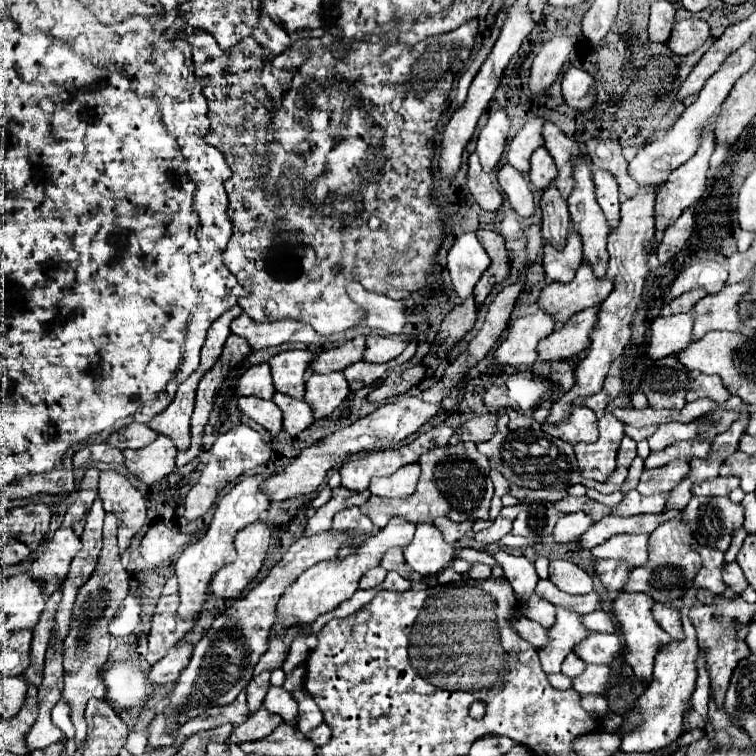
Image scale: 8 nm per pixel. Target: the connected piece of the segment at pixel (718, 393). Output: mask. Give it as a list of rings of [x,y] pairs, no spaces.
[[[701,373],[693,381],[693,387],[689,389],[687,401],[695,401],[695,399],[701,399],[701,397],[707,397],[707,399],[713,399],[717,403],[723,403],[723,401],[727,401],[729,391],[725,389],[725,385],[721,383],[719,377],[715,377],[715,375],[703,375]]]

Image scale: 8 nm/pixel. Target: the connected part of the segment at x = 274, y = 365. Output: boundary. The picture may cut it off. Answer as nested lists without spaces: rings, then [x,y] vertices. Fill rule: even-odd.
[[[289,349],[281,351],[269,359],[273,385],[277,391],[291,395],[295,399],[303,399],[305,395],[305,373],[309,371],[311,361],[315,359],[313,351]]]

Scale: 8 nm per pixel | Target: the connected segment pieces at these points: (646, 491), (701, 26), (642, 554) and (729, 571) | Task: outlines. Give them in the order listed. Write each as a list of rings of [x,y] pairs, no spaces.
[[[675,459],[659,469],[645,469],[641,475],[641,481],[637,485],[637,491],[643,495],[653,495],[653,493],[669,493],[687,477],[691,471],[689,461],[685,459]]]
[[[687,17],[675,23],[667,45],[677,55],[687,55],[695,51],[709,37],[709,25],[699,17]]]
[[[647,533],[635,535],[617,535],[611,537],[605,545],[593,547],[591,553],[597,559],[623,559],[629,561],[633,567],[647,563]]]
[[[737,561],[725,565],[725,569],[723,569],[723,581],[725,581],[725,585],[733,587],[733,591],[737,591],[737,593],[741,593],[747,587],[747,581],[745,581],[743,571],[737,565]]]

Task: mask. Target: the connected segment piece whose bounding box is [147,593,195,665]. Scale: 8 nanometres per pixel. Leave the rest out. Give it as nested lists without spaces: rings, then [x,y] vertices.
[[[179,593],[161,595],[155,615],[151,619],[151,633],[149,633],[149,653],[147,661],[153,665],[165,653],[175,647],[195,625],[195,621],[183,621],[177,613],[179,609]]]

